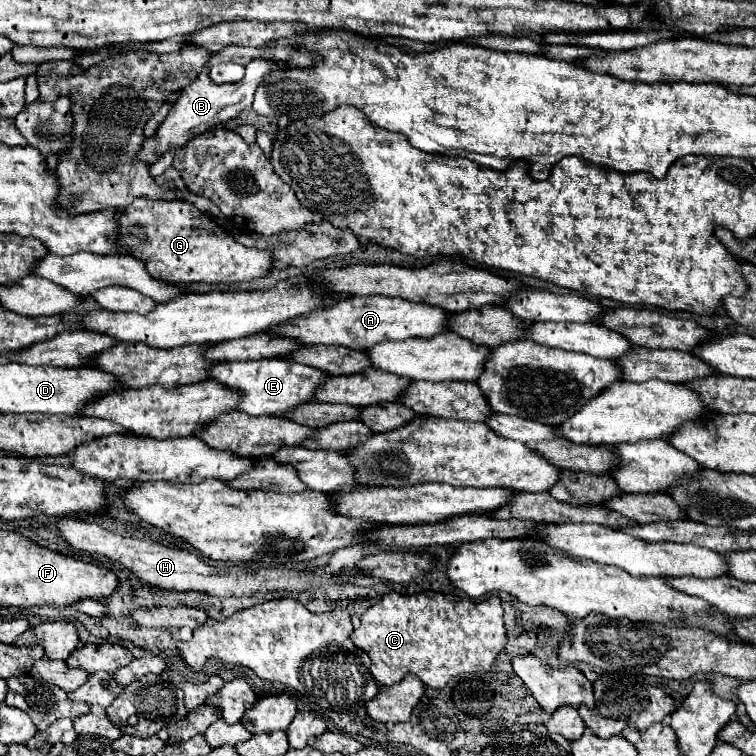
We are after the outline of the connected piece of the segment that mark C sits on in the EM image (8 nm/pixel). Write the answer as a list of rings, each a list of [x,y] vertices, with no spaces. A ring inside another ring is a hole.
[[[392,591],[362,615],[362,625],[352,631],[352,641],[370,655],[370,671],[380,685],[394,685],[406,673],[414,673],[424,685],[442,689],[460,673],[492,667],[508,641],[502,615],[498,597],[474,601],[452,599],[446,593],[400,595]]]

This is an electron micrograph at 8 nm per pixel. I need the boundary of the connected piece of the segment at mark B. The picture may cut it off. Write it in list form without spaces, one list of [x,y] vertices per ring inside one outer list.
[[[308,51],[308,53],[294,53],[288,61],[266,61],[266,59],[256,59],[252,63],[248,63],[246,67],[246,75],[242,81],[236,81],[236,83],[228,83],[228,85],[216,85],[210,77],[208,77],[208,69],[204,69],[196,81],[192,81],[188,87],[182,89],[182,95],[176,99],[174,107],[170,109],[166,121],[158,127],[158,133],[156,133],[156,139],[148,139],[142,147],[142,153],[140,153],[140,159],[146,161],[148,165],[152,165],[168,147],[182,147],[188,139],[192,139],[194,135],[198,133],[204,133],[204,129],[208,127],[216,127],[216,125],[222,125],[226,123],[228,119],[232,117],[238,117],[238,113],[252,105],[254,101],[254,93],[258,89],[260,83],[264,83],[264,77],[276,73],[276,71],[290,71],[290,69],[306,69],[306,67],[312,67],[316,61],[320,61],[322,55],[318,55],[316,51]]]

